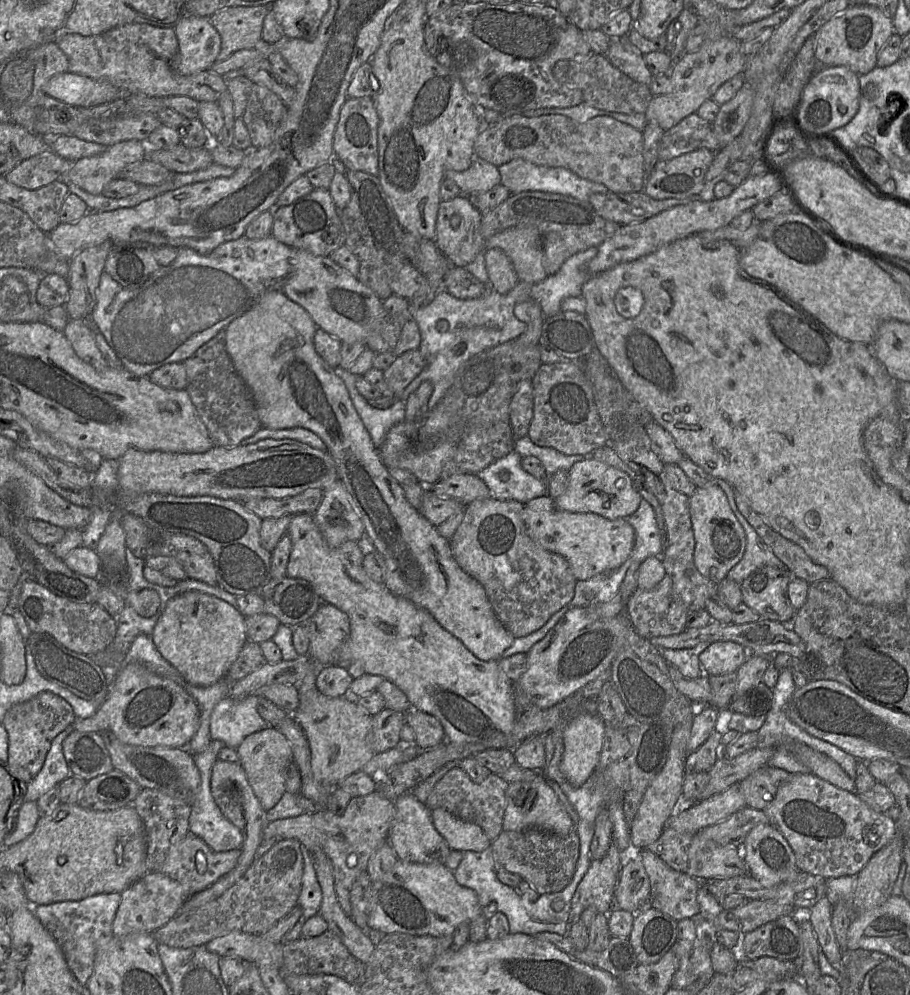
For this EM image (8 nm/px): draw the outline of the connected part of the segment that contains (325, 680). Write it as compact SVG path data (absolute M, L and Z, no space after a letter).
M338 664L324 665L318 670L316 688L325 696L346 697L354 677L361 673Z

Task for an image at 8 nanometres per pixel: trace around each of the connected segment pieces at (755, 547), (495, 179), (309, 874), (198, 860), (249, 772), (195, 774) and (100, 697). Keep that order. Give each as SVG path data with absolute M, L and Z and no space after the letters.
M714 479L728 498L729 505L741 523L746 534L746 549L742 559L728 572L727 578L741 583L749 574L763 566L787 569L785 564L774 554L762 540L756 530L739 511L733 487L725 480Z
M479 157L465 171L446 170L444 178L454 181L464 195L489 191L501 182L498 167Z
M301 844L304 870L301 892L297 905L302 908L302 915L295 926L285 935L285 940L292 940L301 936L302 927L307 919L320 911L322 890L317 880L316 870L310 851Z
M188 832L181 841L170 848L162 866L157 871L176 880L189 895L194 895L205 890L231 871L237 864L240 854L241 848L223 852L213 851L204 840Z
M269 725L245 737L236 748L239 763L245 770L247 779L265 811L272 809L286 792L286 779L289 767L294 763L292 747L285 735Z
M110 731L100 733L114 768L134 780L142 789L156 789L192 806L200 786L200 773L193 755L184 748L145 747L123 743Z
M33 632L27 639L34 657L36 667L49 681L66 688L80 698L91 701L97 708L107 699L110 684L106 680L102 668L92 656L69 650L52 635L45 632Z

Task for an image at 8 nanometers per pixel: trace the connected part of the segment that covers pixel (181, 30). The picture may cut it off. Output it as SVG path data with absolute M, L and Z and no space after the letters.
M186 15L174 26L178 52L171 61L181 75L210 70L221 49L221 37L207 17Z

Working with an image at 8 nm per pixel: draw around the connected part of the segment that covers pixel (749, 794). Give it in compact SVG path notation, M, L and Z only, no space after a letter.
M769 763L760 767L745 779L740 786L746 801L746 807L764 810L774 800L778 788L791 774Z

